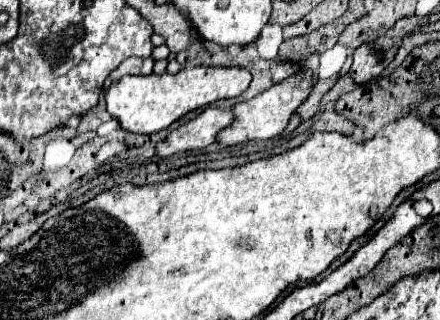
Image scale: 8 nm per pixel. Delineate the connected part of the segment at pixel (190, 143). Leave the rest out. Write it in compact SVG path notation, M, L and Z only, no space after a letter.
M204 109L188 123L180 125L178 129L170 131L164 141L156 145L156 157L166 159L174 153L186 153L186 151L198 151L214 143L216 133L232 123L232 113L222 109Z

